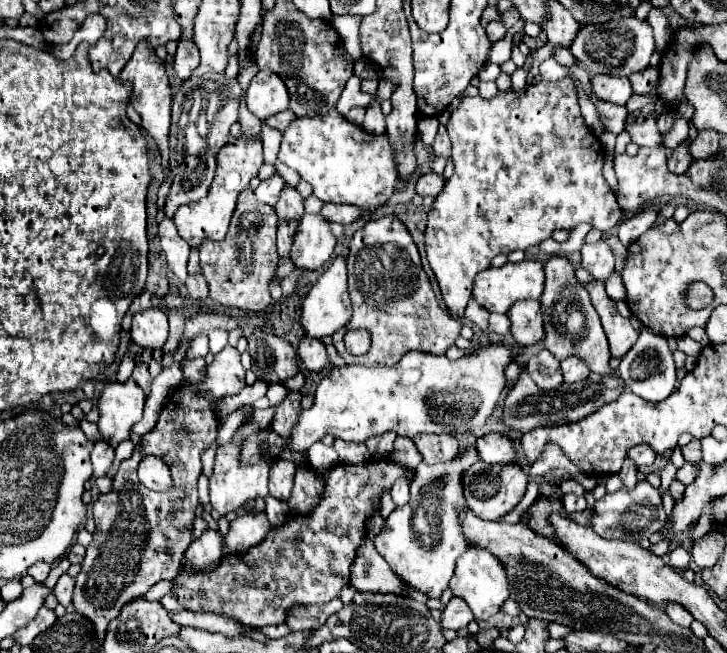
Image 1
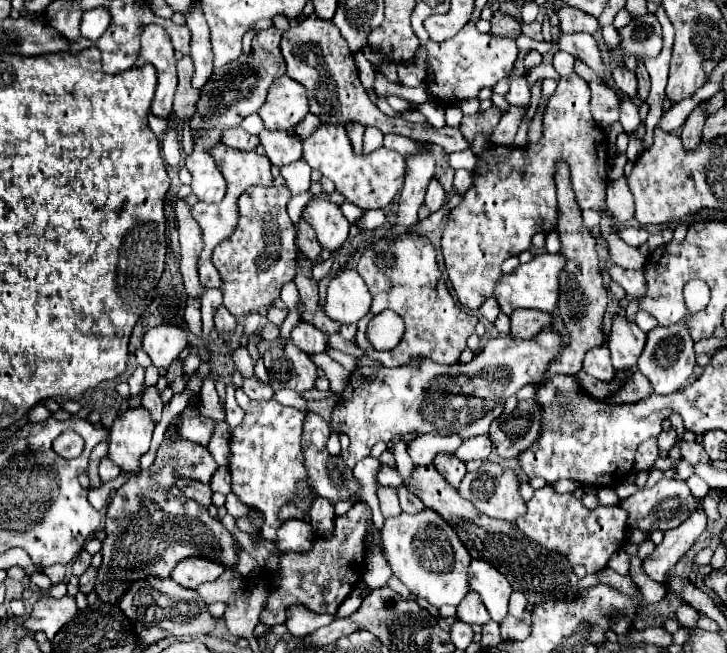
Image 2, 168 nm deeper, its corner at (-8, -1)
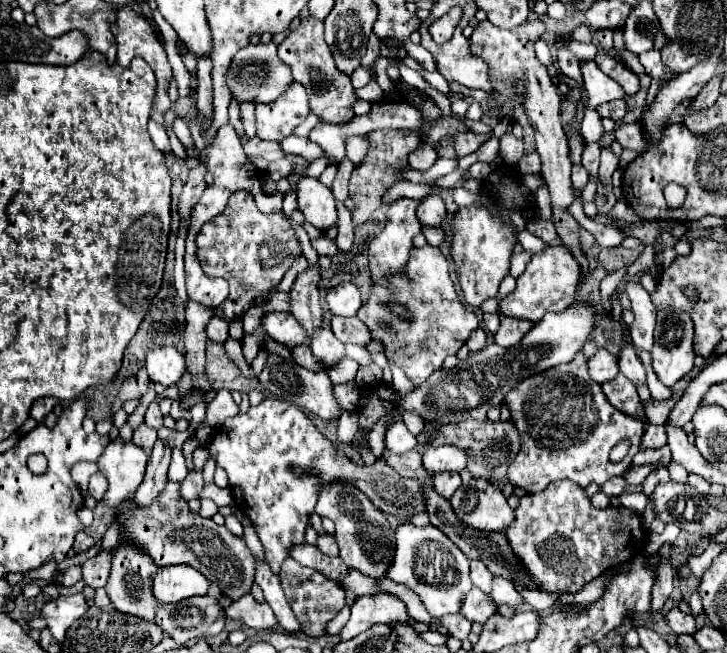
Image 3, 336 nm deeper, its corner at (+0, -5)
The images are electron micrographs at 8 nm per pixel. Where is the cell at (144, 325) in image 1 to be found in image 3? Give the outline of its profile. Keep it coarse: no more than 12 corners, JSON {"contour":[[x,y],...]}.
{"contour":[[156,347],[144,365],[156,385],[170,387],[184,373],[176,347]]}

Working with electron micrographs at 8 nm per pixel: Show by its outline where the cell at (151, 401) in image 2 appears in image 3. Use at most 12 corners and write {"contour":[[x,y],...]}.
{"contour":[[140,423],[132,441],[150,455],[156,429]]}

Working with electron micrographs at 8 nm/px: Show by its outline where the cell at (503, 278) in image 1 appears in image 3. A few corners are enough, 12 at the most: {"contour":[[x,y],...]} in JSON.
{"contour":[[564,245],[530,259],[498,313],[540,321],[574,301],[580,267]]}

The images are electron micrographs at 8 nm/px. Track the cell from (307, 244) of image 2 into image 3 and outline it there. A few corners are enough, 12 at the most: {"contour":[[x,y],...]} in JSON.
{"contour":[[320,267],[290,289],[290,313],[306,333],[320,329]]}

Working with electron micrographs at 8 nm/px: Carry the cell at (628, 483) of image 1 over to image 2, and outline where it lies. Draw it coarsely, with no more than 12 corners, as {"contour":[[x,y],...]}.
{"contour":[[658,437],[638,445],[636,469],[650,469],[658,459]]}

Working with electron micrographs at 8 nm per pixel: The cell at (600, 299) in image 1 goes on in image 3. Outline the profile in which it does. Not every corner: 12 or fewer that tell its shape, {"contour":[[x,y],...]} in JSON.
{"contour":[[628,339],[620,351],[620,371],[632,383],[646,381],[646,369]]}

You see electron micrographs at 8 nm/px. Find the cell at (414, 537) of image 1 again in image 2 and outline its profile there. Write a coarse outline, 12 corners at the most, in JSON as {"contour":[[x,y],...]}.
{"contour":[[432,509],[384,527],[392,573],[434,607],[466,597],[470,553]]}

